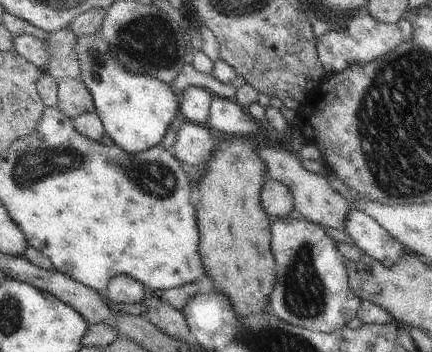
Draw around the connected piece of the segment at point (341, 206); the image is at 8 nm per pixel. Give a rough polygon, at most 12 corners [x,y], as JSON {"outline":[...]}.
{"outline":[[259,142],[265,178],[285,184],[311,222],[345,230],[352,208],[300,157]]}

